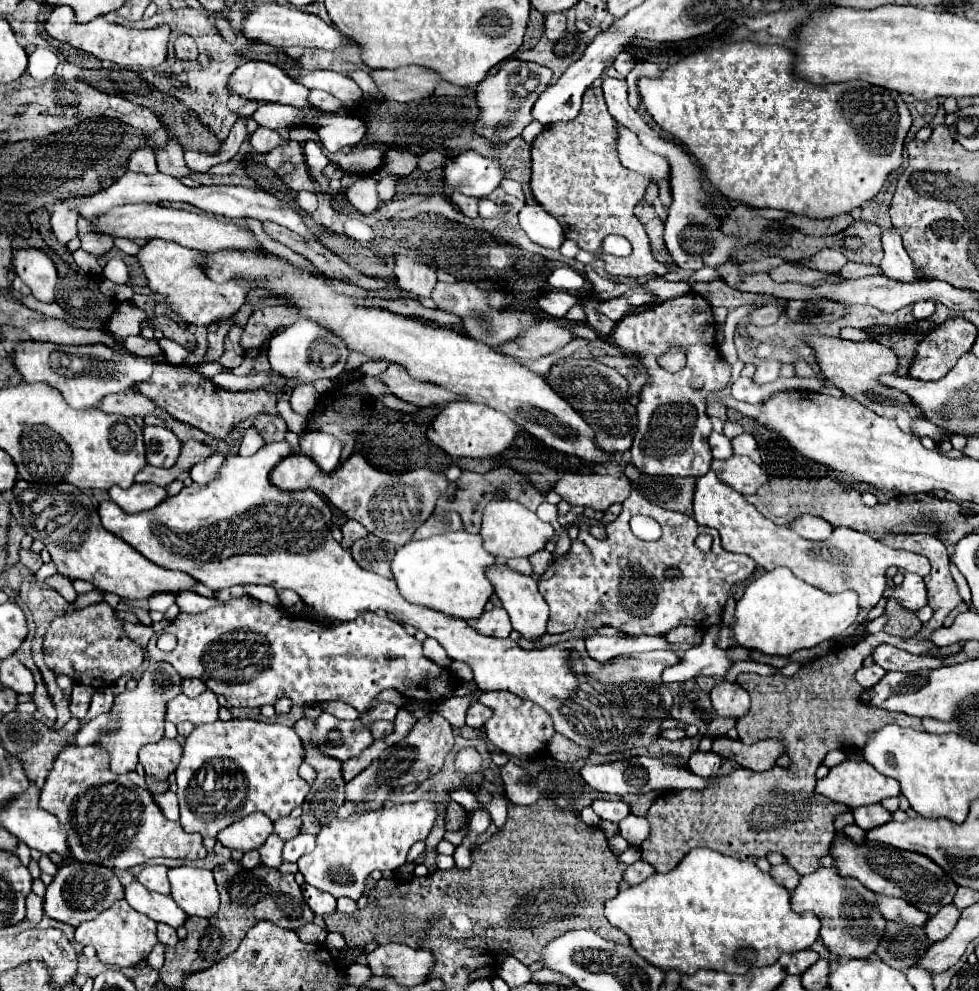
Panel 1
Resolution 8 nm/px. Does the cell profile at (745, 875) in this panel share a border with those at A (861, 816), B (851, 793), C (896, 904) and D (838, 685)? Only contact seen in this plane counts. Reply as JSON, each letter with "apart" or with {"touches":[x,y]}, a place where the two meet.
{"A":"apart","B":"apart","C":"apart","D":{"touches":[707,848]}}

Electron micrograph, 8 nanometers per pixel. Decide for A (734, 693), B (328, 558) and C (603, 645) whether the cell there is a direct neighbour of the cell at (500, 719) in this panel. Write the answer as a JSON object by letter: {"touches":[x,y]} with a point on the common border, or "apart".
{"A":"apart","B":{"touches":[528,701]},"C":"apart"}

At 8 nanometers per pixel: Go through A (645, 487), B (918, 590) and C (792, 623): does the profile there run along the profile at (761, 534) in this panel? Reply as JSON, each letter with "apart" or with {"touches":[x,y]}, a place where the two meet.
{"A":{"touches":[692,496]},"B":{"touches":[914,573]},"C":{"touches":[816,586]}}

